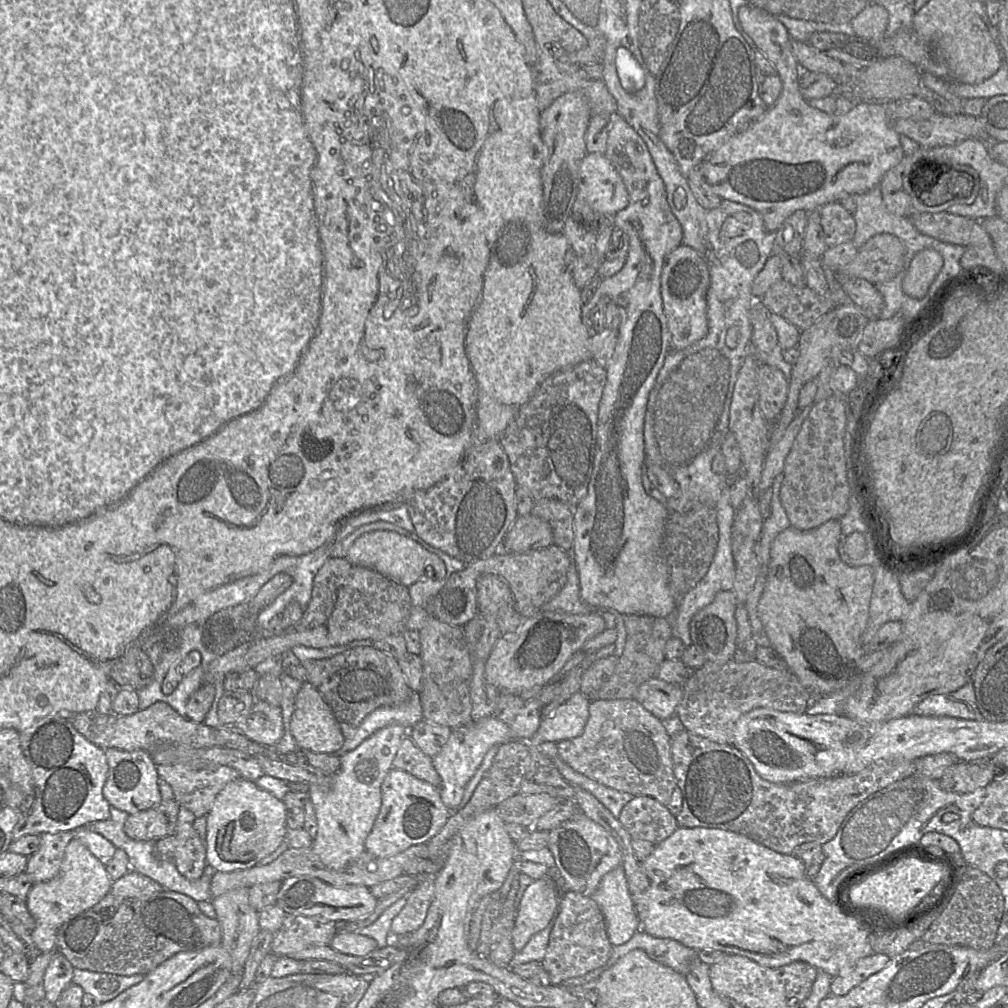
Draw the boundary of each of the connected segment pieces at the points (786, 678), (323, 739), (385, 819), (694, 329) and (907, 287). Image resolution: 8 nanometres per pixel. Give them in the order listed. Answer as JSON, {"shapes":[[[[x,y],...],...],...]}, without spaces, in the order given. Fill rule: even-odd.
{"shapes":[[[[734,659],[724,664],[706,662],[702,667],[691,670],[691,676],[682,686],[682,691],[682,699],[677,707],[677,716],[685,730],[718,744],[728,745],[733,745],[736,722],[745,713],[757,708],[771,708],[781,712],[804,714],[811,696],[810,691],[803,687],[789,670],[767,667],[756,660],[736,662]]],[[[309,682],[302,684],[296,696],[290,730],[299,749],[316,753],[337,754],[345,740],[331,708]]],[[[391,769],[381,784],[381,806],[365,839],[365,851],[378,858],[388,858],[413,845],[426,843],[443,827],[450,814],[438,788],[405,771]]],[[[680,245],[666,255],[661,272],[661,296],[671,334],[671,349],[682,350],[707,335],[706,293],[709,282],[708,265],[695,249]]],[[[933,249],[915,255],[902,281],[903,292],[914,299],[924,298],[943,267],[943,258]]]]}

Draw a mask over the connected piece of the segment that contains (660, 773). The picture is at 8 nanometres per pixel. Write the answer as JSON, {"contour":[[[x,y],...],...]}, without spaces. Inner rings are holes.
{"contour":[[[635,699],[592,700],[583,733],[557,743],[560,758],[576,772],[633,796],[649,796],[668,806],[677,786],[671,736],[661,720]]]}

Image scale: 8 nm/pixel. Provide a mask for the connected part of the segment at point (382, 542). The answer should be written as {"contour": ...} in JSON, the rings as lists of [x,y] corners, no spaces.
{"contour":[[[383,530],[359,537],[350,546],[345,558],[354,565],[373,569],[406,587],[411,586],[424,575],[432,579],[443,579],[446,573],[445,565],[438,556],[405,536]]]}

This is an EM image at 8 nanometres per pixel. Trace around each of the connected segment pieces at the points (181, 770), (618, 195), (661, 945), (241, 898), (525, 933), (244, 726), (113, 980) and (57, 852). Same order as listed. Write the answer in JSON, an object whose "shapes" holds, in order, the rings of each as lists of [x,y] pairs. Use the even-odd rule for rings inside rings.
{"shapes":[[[[158,765],[160,779],[167,782],[180,807],[186,808],[195,818],[206,816],[216,796],[239,773],[229,766],[194,771],[183,765]]],[[[587,153],[581,161],[578,194],[606,217],[614,217],[629,204],[624,182],[605,154]]],[[[640,929],[626,943],[612,947],[611,955],[605,965],[583,976],[567,979],[560,985],[579,986],[595,980],[621,957],[635,949],[644,950],[652,960],[670,967],[684,976],[698,957],[697,950],[686,947],[672,939],[653,937]]],[[[237,888],[212,898],[222,930],[222,947],[231,957],[231,975],[242,972],[253,940],[260,931],[258,912],[249,903],[249,888]]],[[[547,876],[534,880],[525,890],[517,908],[511,932],[514,951],[521,951],[528,940],[550,922],[562,894]]],[[[265,700],[254,701],[248,714],[230,727],[255,743],[274,747],[283,735],[281,709]]],[[[74,968],[72,983],[80,986],[85,993],[97,997],[101,1003],[105,1003],[141,983],[144,978],[141,974],[120,976]]],[[[74,832],[41,834],[38,850],[28,857],[25,873],[35,883],[53,879],[60,870],[66,846],[74,837]]]]}

